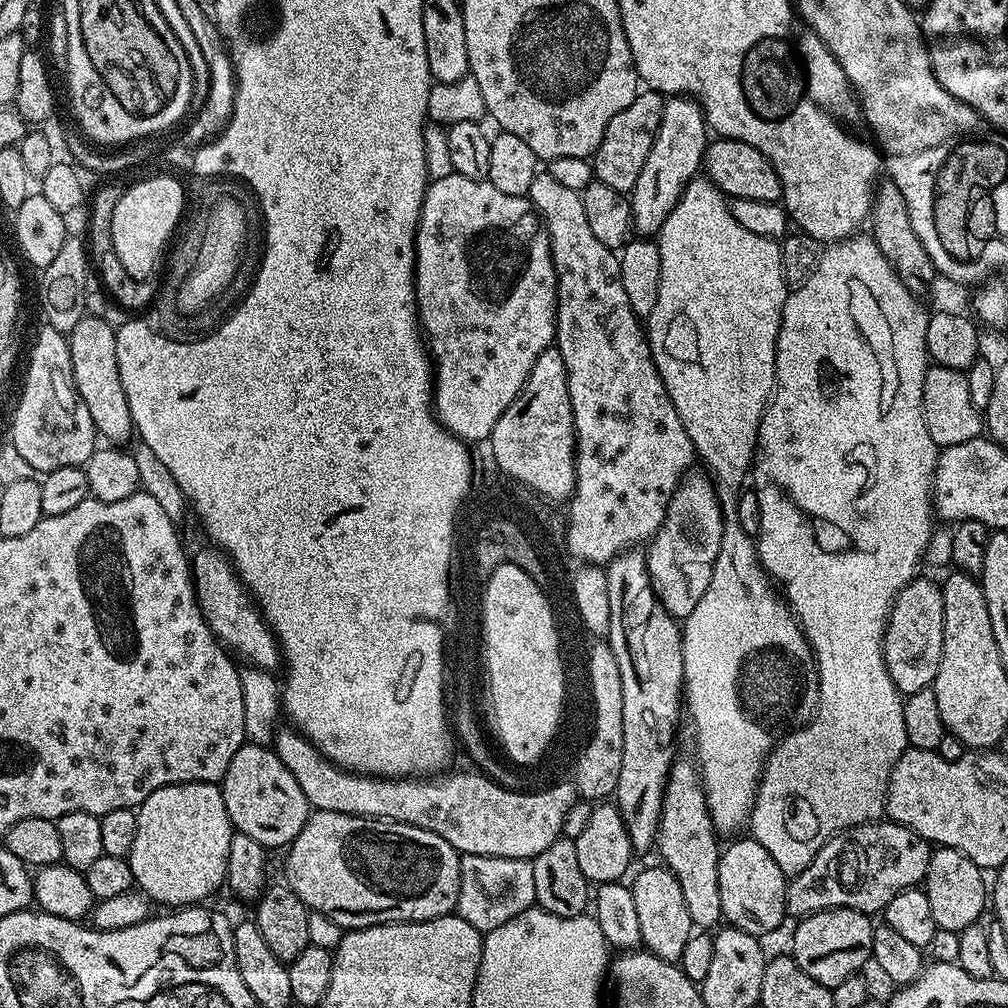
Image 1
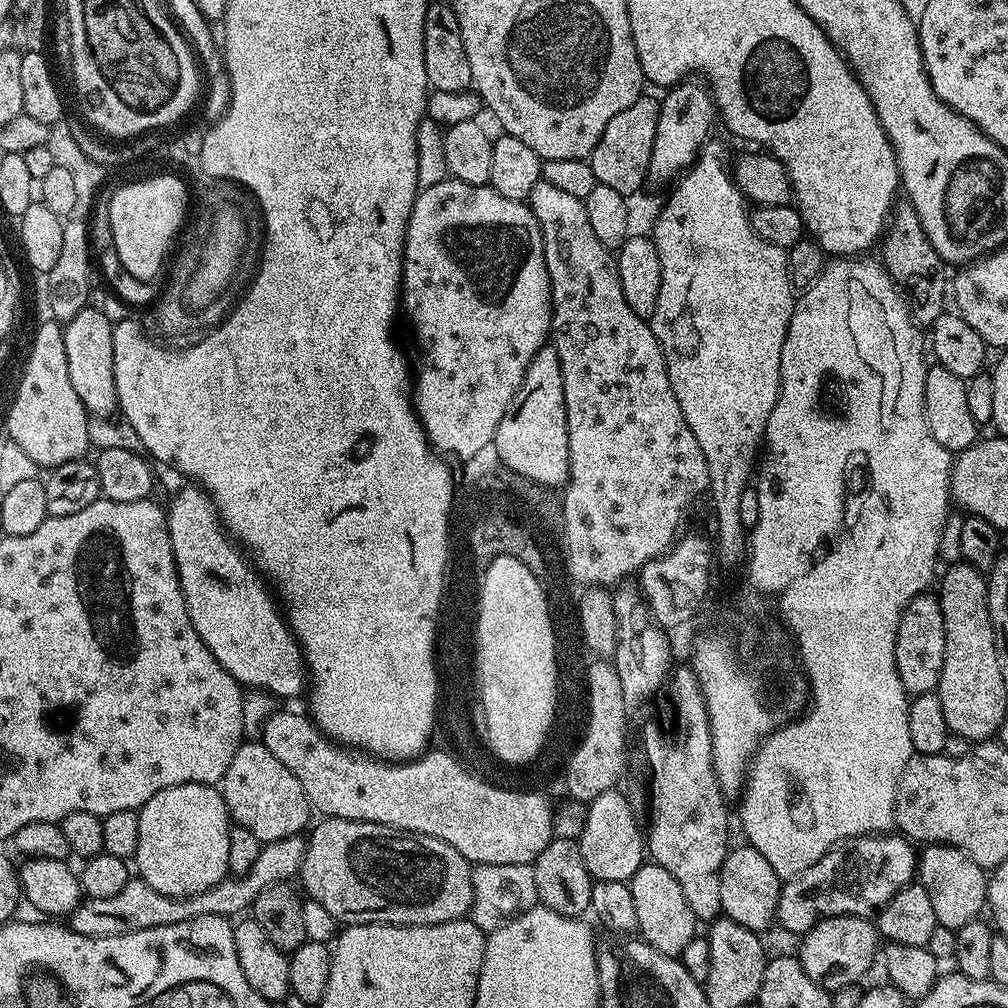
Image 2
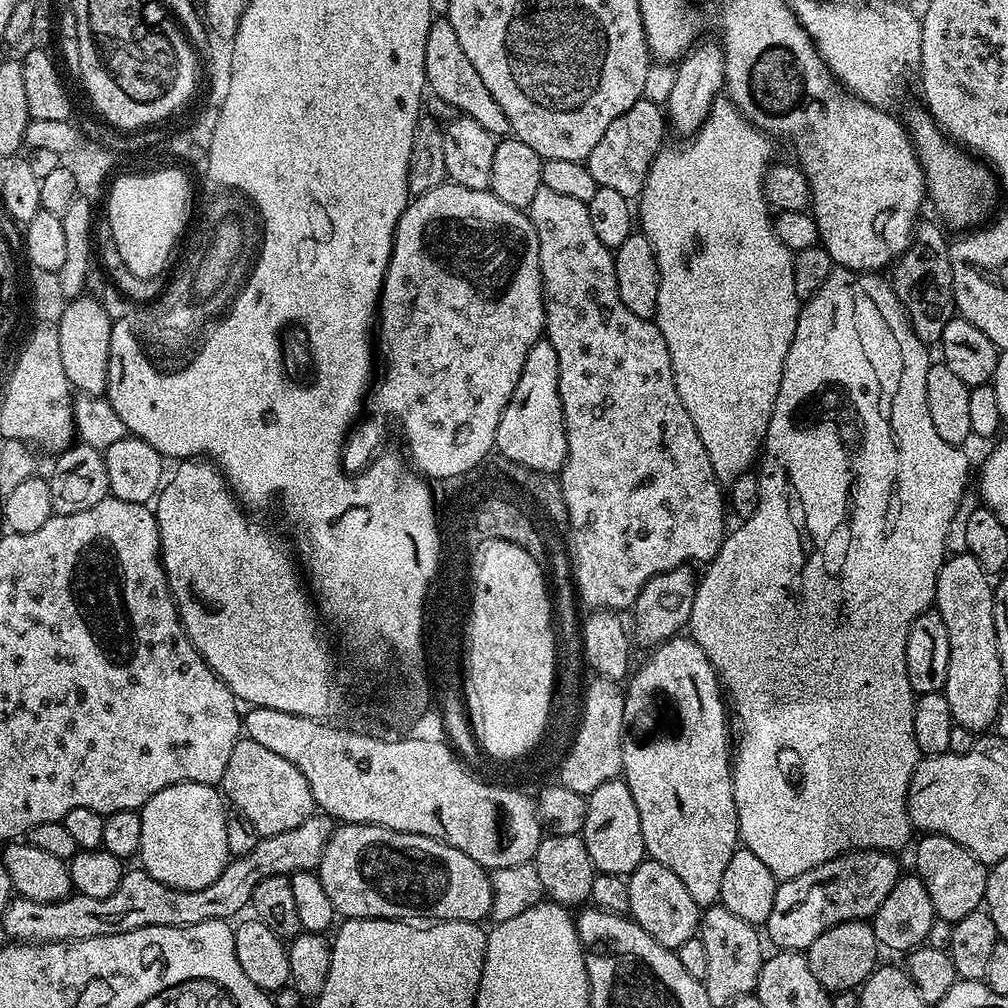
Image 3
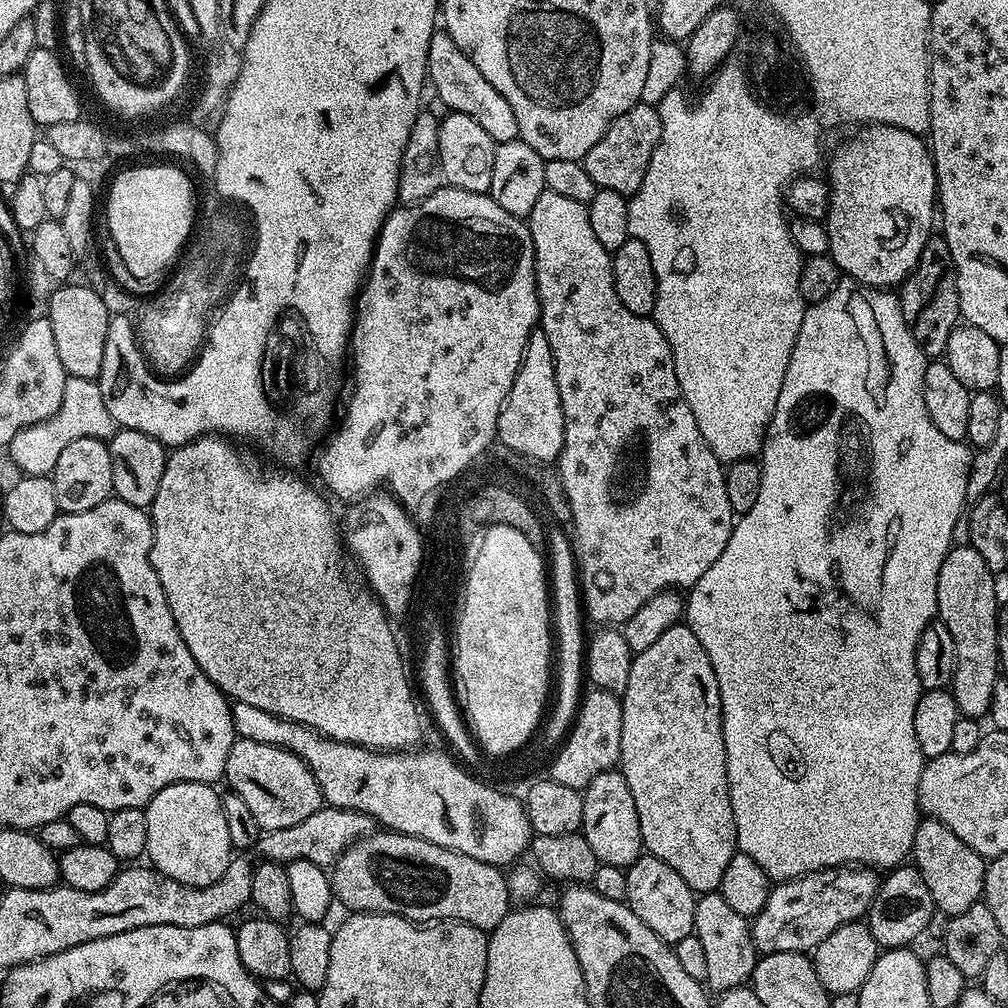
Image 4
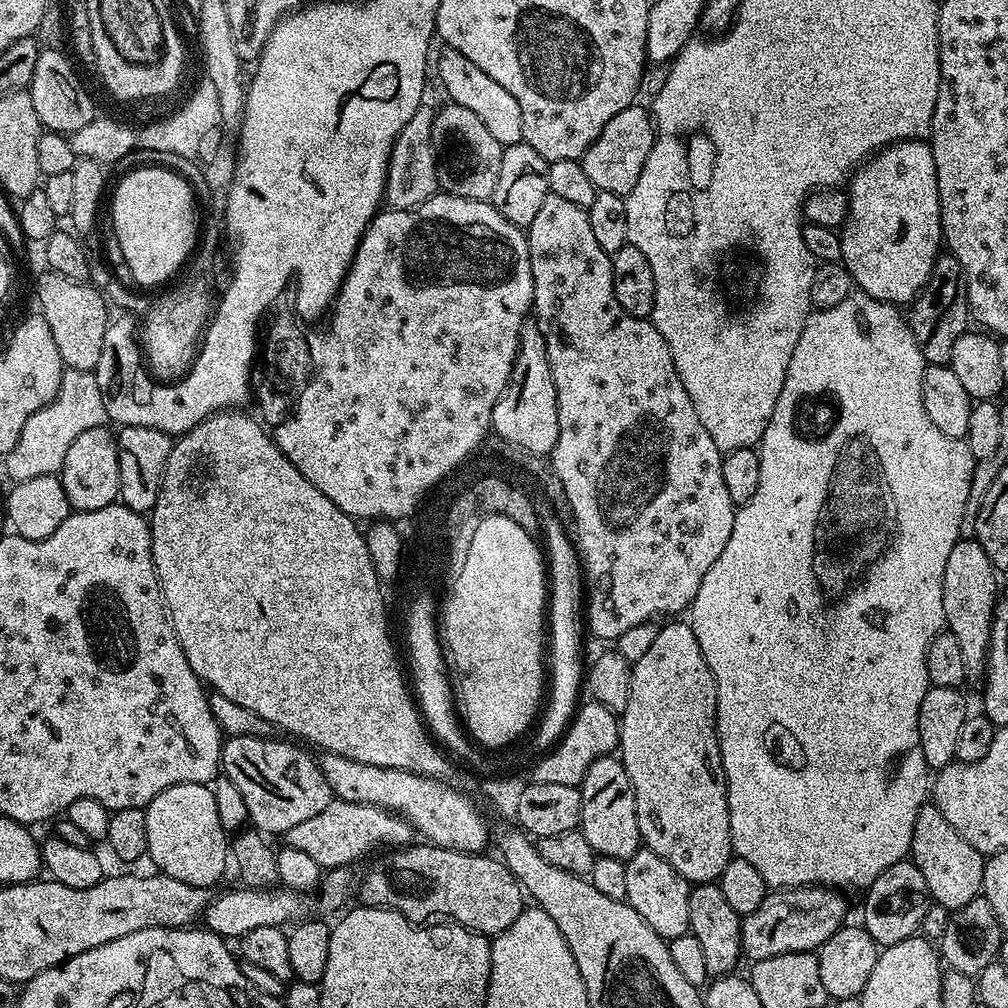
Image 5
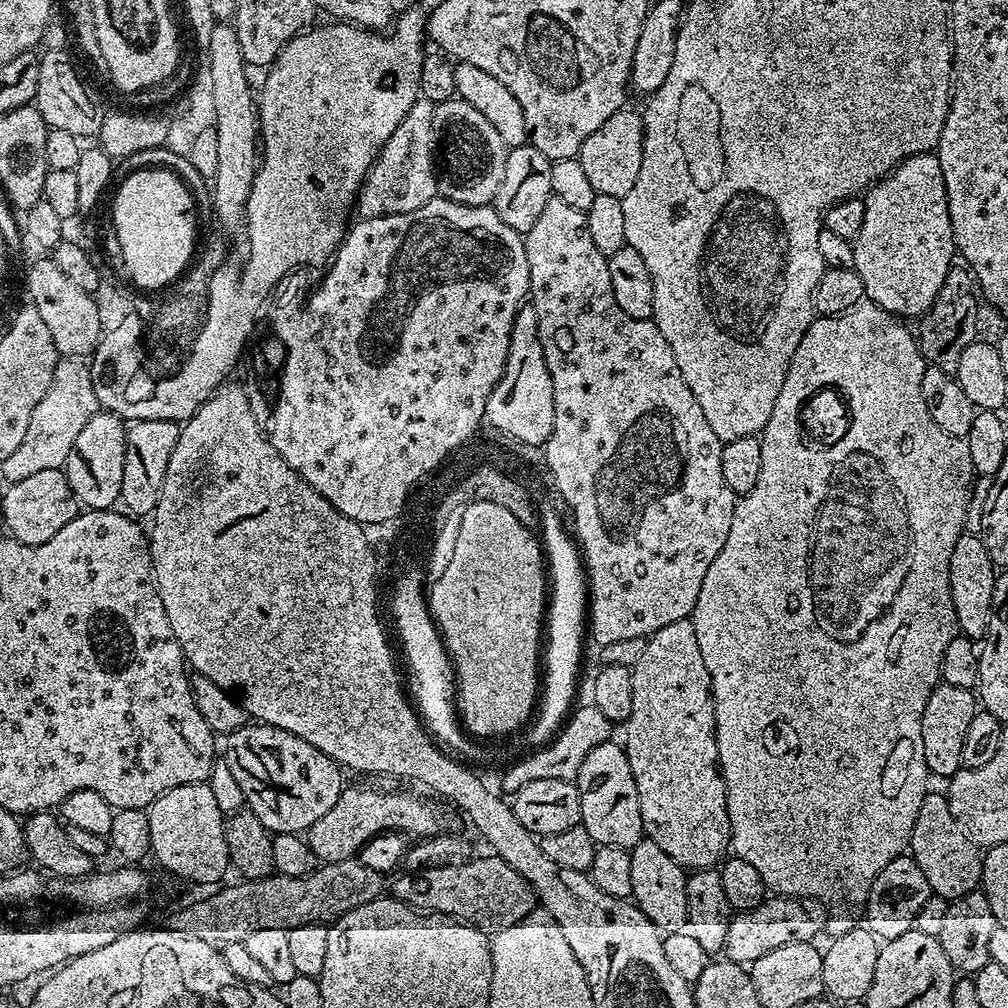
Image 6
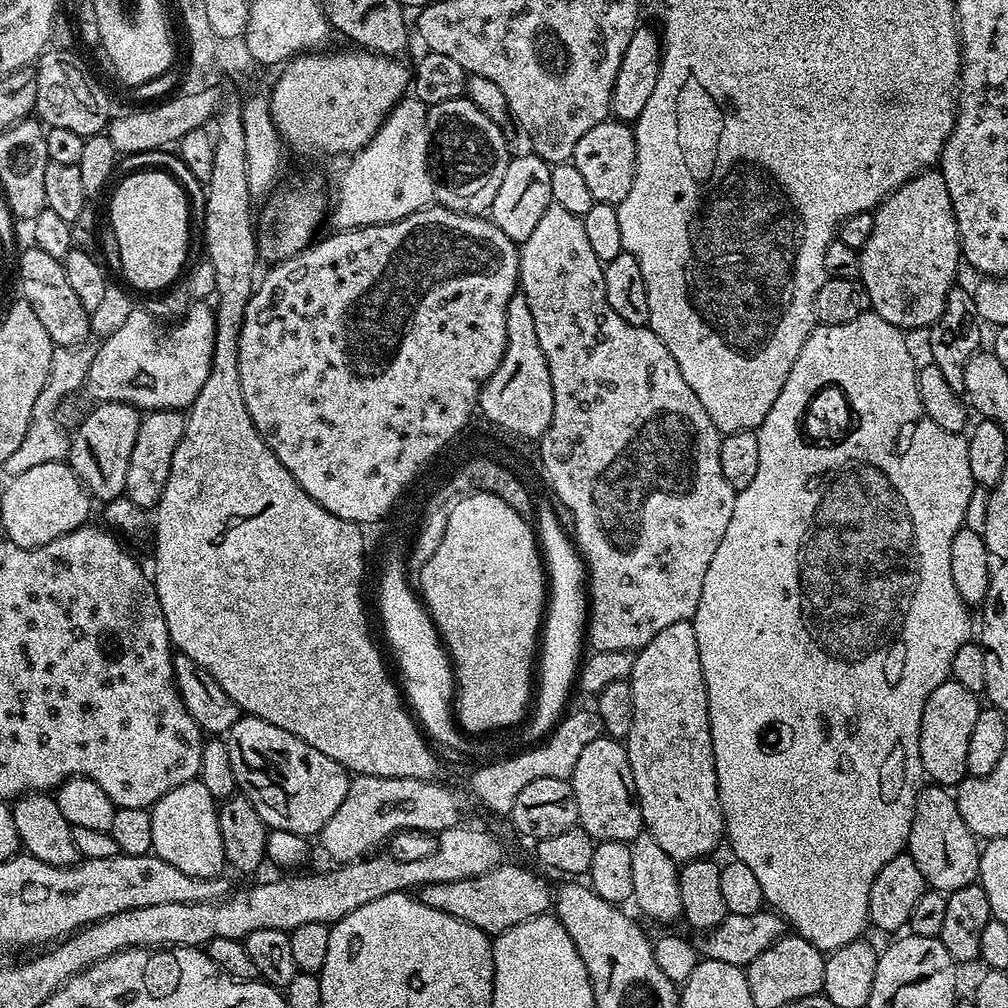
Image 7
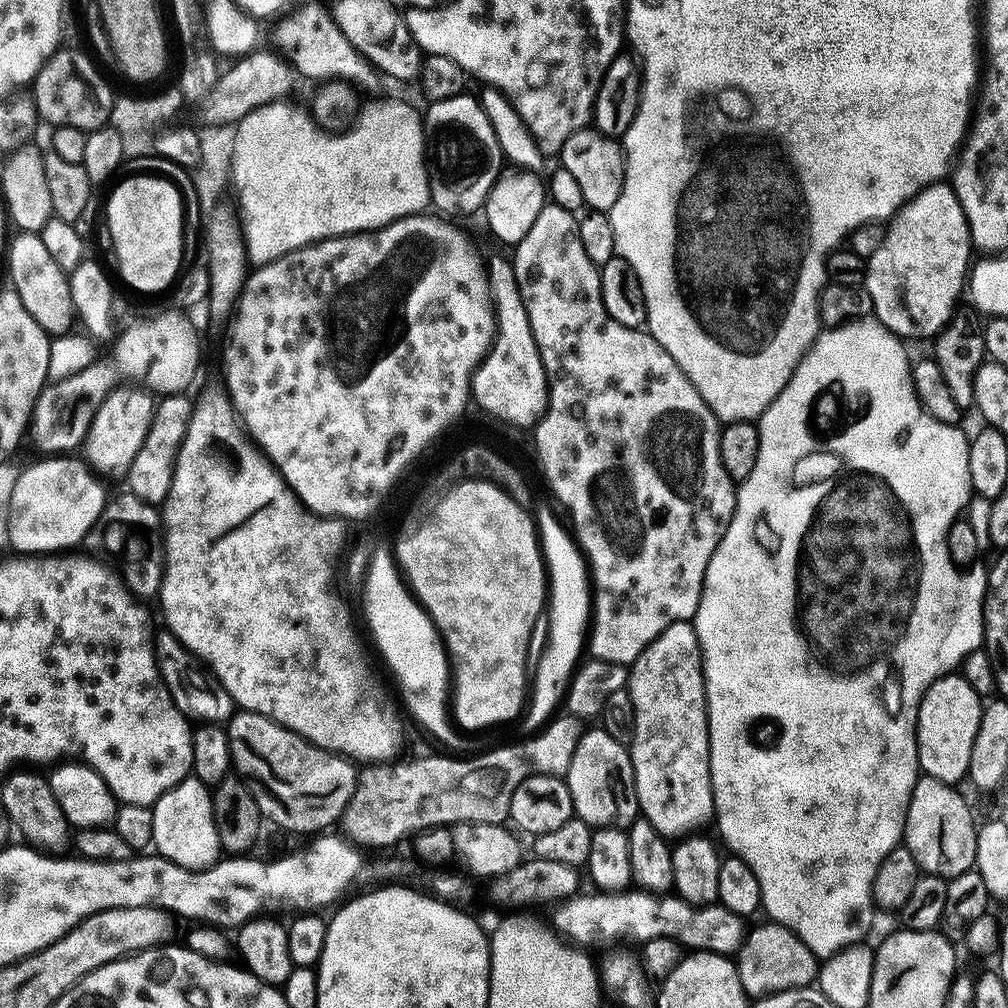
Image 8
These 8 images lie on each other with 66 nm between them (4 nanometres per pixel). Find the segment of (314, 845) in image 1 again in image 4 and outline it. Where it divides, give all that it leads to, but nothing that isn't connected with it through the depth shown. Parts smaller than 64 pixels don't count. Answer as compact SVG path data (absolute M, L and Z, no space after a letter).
M373 830L361 840L354 843L339 856L335 864L330 868L330 879L332 882L332 895L337 901L340 900L346 907L352 908L353 913L358 912L385 912L395 916L404 916L413 922L459 922L462 924L473 924L475 928L491 930L497 928L504 921L510 911L510 897L508 895L508 877L497 865L478 862L466 854L458 854L454 850L446 850L442 846L434 846L434 842L426 842L422 838L407 836L401 832L391 830Z

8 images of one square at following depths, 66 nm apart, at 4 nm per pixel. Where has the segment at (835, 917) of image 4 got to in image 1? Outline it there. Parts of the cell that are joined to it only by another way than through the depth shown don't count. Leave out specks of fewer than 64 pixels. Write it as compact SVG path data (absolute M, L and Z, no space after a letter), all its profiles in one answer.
M873 822L846 828L822 845L806 870L789 879L787 915L803 918L831 908L883 913L890 898L923 881L932 854L927 840L901 824Z

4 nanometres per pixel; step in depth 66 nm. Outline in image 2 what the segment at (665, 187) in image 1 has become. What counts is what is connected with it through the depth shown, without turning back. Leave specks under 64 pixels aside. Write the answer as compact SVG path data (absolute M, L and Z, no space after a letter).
M681 82L669 87L665 91L668 93L660 100L658 134L654 134L654 150L650 154L648 167L648 180L651 183L671 185L695 164L700 149L709 143L708 131L712 128L712 119L715 121L718 116L716 102L703 83L688 83Z

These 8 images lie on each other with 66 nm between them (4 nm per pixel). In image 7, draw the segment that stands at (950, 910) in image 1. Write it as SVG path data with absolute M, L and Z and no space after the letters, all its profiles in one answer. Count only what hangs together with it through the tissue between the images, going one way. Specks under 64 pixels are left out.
M928 786L916 797L916 809L906 841L906 852L914 858L914 866L922 870L922 878L929 889L949 893L962 886L977 883L980 875L978 838L962 822L955 795L944 786Z

